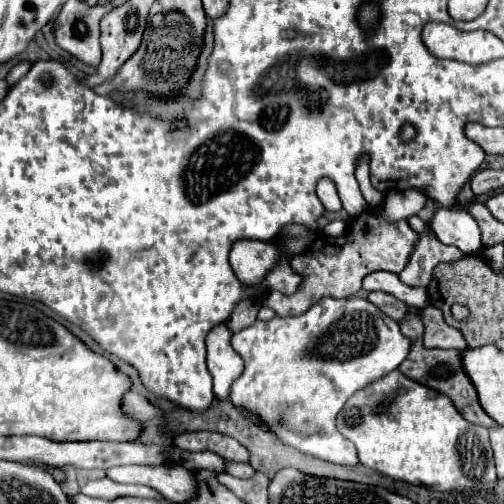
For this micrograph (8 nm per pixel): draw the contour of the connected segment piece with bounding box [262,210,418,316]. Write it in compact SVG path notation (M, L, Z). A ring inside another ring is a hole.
M366 210L354 220L352 230L348 230L342 238L318 238L308 250L292 258L292 268L304 276L304 284L296 290L296 294L286 296L280 292L270 292L264 296L262 304L272 308L278 316L298 316L320 302L320 298L352 298L360 290L364 276L376 270L400 274L416 240L418 234L406 220L400 224L388 224L378 218L378 214L372 214L372 210Z

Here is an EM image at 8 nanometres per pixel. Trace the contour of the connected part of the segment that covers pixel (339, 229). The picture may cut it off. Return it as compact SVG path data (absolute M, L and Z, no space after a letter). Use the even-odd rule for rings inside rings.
M334 220L329 222L329 224L323 229L323 233L326 236L338 237L346 232L345 222L340 220Z

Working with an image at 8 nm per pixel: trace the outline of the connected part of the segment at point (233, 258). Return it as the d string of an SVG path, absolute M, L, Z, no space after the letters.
M238 240L230 252L230 264L240 282L254 286L272 268L280 252L280 248L260 240Z

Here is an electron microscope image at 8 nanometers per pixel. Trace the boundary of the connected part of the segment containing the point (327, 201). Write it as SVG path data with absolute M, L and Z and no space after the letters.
M320 180L316 192L318 192L318 198L320 198L320 202L324 204L324 208L326 208L328 212L338 212L338 210L342 210L342 202L340 202L338 192L336 192L336 186L332 186L332 182Z

